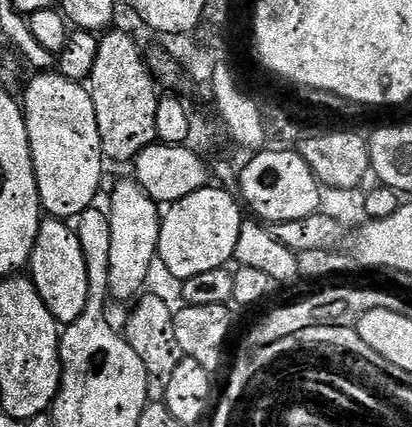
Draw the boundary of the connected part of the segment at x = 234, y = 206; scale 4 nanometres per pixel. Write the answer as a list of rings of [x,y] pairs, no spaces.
[[[211,184],[200,192],[192,192],[192,196],[184,196],[184,200],[169,203],[170,211],[162,214],[158,256],[172,275],[185,280],[231,265],[236,242],[240,240],[244,210],[239,199],[230,193],[229,189]]]

